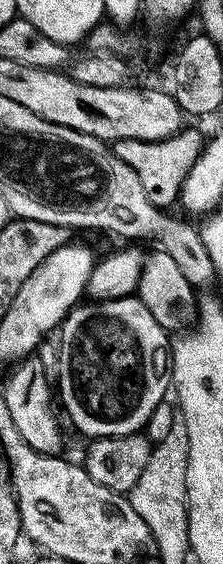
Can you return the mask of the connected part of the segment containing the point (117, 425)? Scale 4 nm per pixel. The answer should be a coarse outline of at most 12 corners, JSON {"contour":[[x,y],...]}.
{"contour":[[138,296],[57,330],[57,397],[87,436],[138,433],[168,396],[167,330]]}

